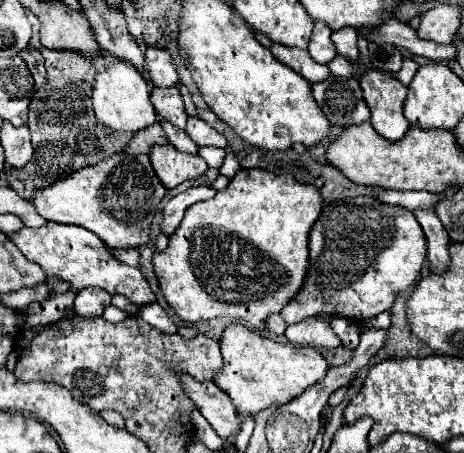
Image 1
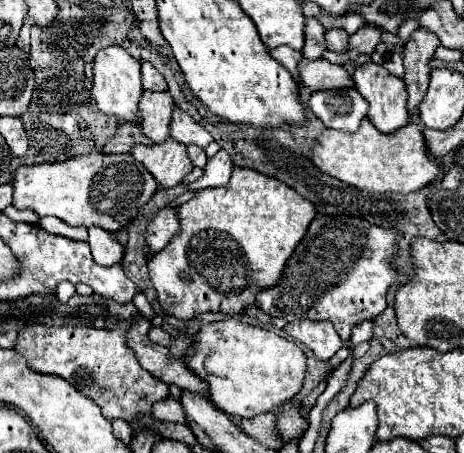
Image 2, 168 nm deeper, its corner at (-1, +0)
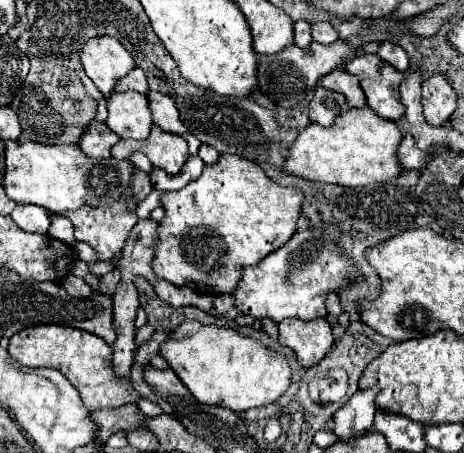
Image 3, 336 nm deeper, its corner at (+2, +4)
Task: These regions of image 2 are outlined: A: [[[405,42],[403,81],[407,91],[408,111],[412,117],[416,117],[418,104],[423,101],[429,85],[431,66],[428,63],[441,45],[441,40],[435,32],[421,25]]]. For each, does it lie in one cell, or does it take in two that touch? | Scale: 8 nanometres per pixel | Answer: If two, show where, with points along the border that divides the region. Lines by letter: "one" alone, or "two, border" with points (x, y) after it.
A: one

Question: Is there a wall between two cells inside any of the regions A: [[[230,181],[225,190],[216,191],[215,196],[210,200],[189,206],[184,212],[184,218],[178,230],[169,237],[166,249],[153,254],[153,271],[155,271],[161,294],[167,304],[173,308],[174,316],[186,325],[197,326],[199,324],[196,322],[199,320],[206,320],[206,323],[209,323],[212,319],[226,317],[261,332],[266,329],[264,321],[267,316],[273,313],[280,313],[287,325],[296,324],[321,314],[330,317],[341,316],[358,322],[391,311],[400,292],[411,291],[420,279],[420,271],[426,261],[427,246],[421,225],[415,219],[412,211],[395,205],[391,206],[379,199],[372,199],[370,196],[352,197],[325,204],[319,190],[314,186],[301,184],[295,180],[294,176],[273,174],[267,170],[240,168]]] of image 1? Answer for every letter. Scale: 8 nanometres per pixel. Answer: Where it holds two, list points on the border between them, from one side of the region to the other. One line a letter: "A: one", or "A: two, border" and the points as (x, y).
A: two, border (324, 203), (319, 215), (308, 231), (307, 267), (303, 280), (280, 312)

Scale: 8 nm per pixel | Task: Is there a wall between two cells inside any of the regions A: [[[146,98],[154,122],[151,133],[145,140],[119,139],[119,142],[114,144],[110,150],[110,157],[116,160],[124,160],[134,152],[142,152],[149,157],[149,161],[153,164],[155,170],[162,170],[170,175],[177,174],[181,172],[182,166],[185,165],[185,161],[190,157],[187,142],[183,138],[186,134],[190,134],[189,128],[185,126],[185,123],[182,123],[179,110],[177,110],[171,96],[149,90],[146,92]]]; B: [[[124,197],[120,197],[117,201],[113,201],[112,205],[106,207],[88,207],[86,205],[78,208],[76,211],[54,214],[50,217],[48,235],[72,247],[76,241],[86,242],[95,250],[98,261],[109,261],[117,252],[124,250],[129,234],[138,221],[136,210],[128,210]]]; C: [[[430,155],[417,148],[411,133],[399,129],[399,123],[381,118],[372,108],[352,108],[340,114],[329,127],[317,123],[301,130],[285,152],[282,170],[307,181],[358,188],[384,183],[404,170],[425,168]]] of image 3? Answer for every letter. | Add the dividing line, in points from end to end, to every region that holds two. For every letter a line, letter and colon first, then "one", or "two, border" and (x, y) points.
A: two, border (154, 122), (158, 127), (182, 136)
B: two, border (59, 215), (69, 220), (76, 240)
C: two, border (404, 133), (397, 144), (397, 161), (401, 169)

